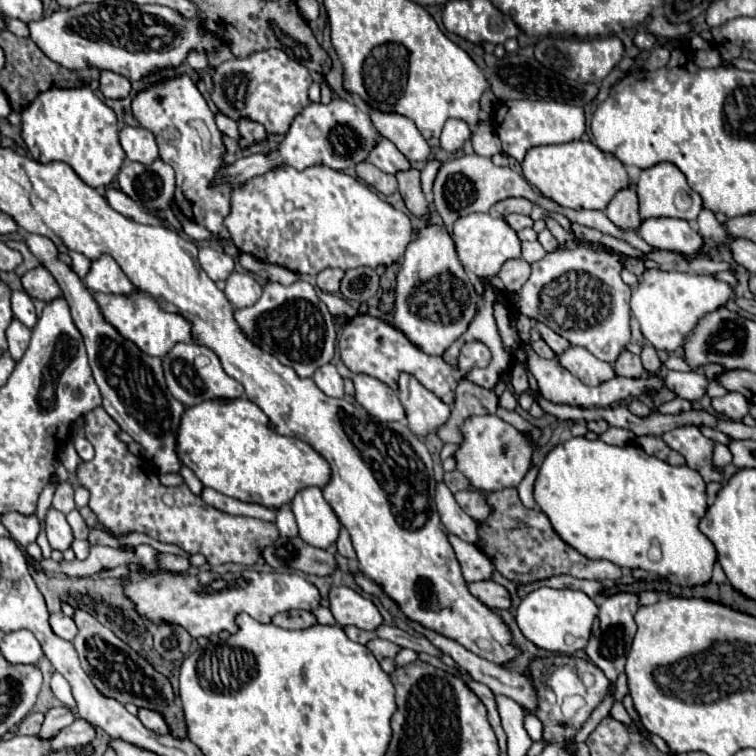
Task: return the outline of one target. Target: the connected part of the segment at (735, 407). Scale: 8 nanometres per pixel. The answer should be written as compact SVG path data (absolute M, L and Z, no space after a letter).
M727 393L723 397L715 397L711 399L711 405L717 415L723 415L733 421L739 421L749 411L749 401L741 393Z

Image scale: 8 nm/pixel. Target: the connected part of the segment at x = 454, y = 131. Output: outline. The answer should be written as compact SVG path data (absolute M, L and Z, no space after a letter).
M449 119L443 127L443 133L441 133L441 149L445 149L447 153L455 153L463 147L463 143L469 137L471 137L471 131L465 121Z

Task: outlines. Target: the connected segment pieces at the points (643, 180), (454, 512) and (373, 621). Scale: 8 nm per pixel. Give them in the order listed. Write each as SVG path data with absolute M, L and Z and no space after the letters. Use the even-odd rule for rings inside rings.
M659 163L651 169L641 171L637 195L641 221L651 217L685 217L695 221L699 211L703 209L701 197L691 191L685 175L671 163ZM681 193L685 193L685 197L691 201L691 207L687 211L681 211L677 207L675 199Z
M445 481L437 483L435 489L435 503L437 503L437 511L441 517L443 527L461 537L467 543L477 543L477 521L471 519L455 501L453 493L449 491L449 487L445 485Z
M333 587L329 591L329 609L335 621L343 627L355 625L359 629L373 631L383 623L375 603L349 587Z

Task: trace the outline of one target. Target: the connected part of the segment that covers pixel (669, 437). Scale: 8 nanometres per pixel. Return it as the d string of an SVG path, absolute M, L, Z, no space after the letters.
M675 427L661 437L671 449L687 459L687 467L699 471L705 483L723 481L723 471L713 465L715 441L705 437L697 427Z

